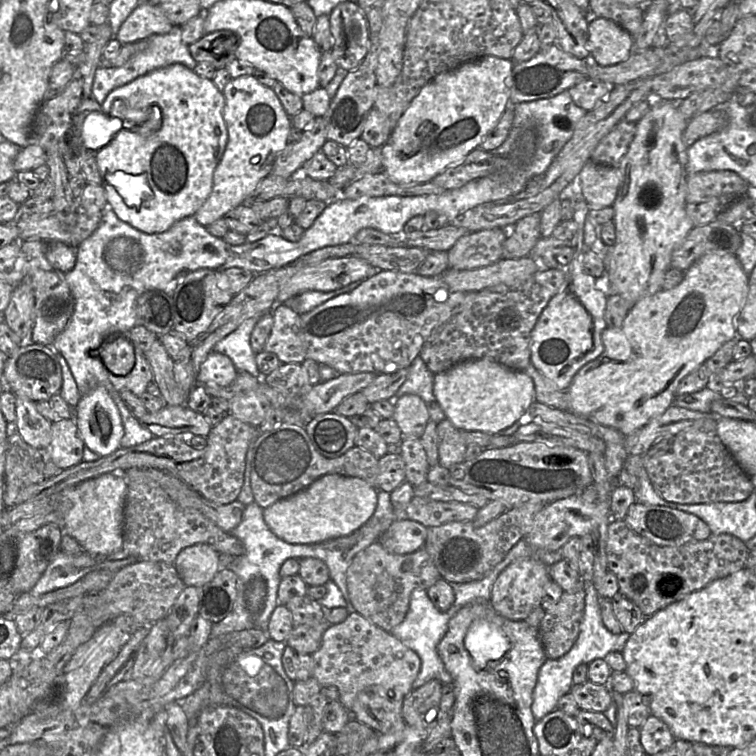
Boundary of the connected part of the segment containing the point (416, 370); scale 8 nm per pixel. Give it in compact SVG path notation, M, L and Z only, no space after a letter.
M420 355L416 356L408 367L406 381L391 398L388 399L395 405L397 400L405 394L416 394L425 402L430 419L437 424L446 418L446 415L434 396L434 376Z

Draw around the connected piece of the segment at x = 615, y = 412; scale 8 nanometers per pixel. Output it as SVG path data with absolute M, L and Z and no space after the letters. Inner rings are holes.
M715 252L703 255L685 271L679 285L640 299L631 306L621 327L604 329L601 335L603 353L578 371L567 390L569 411L615 428L625 437L663 414L672 406L680 381L705 363L725 342L738 337L736 318L746 302L748 291L749 276L736 255Z

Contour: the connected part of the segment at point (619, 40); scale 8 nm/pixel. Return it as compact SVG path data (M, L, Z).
M591 17L588 26L590 58L600 66L625 61L634 50L633 36L612 20Z

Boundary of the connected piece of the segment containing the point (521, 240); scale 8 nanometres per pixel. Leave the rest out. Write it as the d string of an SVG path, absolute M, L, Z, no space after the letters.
M533 213L521 218L507 232L503 258L519 259L529 255L540 239L541 214Z

